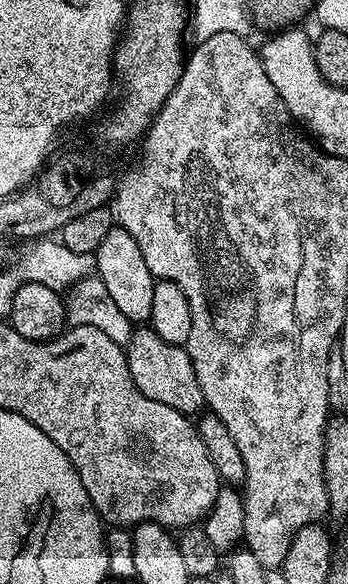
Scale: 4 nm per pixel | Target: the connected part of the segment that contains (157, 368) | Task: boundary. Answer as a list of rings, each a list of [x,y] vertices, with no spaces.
[[[139,327],[132,332],[125,352],[129,375],[141,395],[165,403],[165,407],[173,407],[184,415],[198,414],[204,408],[201,383],[197,383],[197,371],[193,371],[193,363],[184,346],[165,343],[165,339],[150,327]]]

